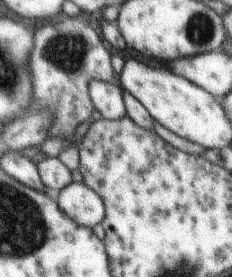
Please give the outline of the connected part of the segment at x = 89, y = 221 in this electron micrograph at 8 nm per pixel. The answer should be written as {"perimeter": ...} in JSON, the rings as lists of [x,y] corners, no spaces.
{"perimeter":[[[72,182],[55,195],[58,206],[77,223],[90,226],[103,221],[105,215],[104,201],[94,190],[84,183]]]}

